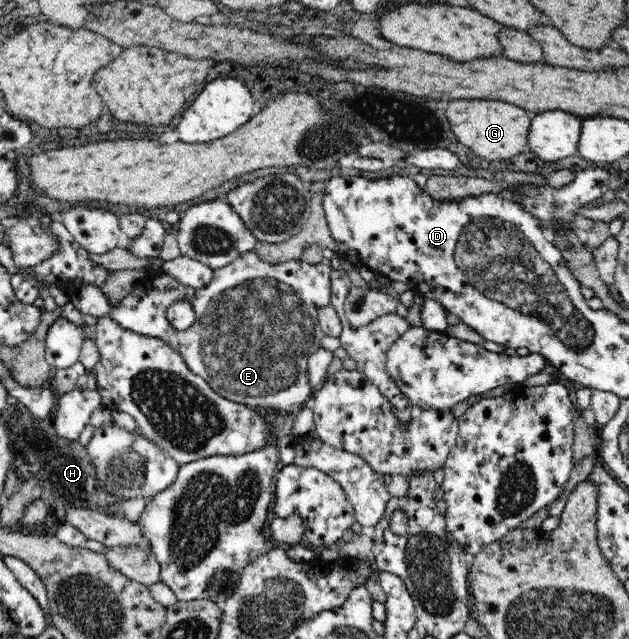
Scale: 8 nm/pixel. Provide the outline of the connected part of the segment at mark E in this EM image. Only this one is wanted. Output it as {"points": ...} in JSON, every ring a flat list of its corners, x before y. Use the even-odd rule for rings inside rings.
{"points":[[253,248,243,252,233,263,214,270,213,279,201,289,181,285,165,274,147,272,135,281,131,293,119,305,109,305,102,290,92,285,81,287,70,300,83,315,96,318,111,315,121,327,169,342,185,358,191,371,209,381,213,391,221,397,252,410,271,411,283,422,290,423,301,409,309,406,317,388,309,382,308,357,322,347,322,339,327,334,318,321,318,311,321,307,331,306,332,271,327,262,317,265,309,265,301,259,276,264,265,262],[179,301,188,301,196,316,195,324,185,331,173,329,166,319,168,307]]}

